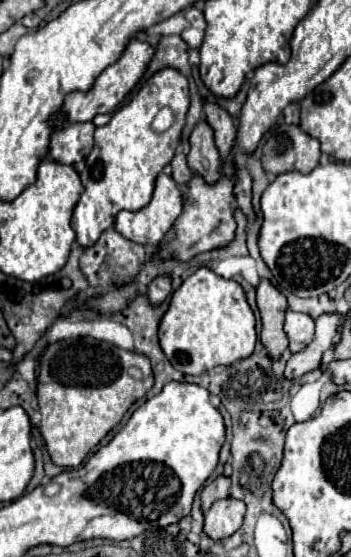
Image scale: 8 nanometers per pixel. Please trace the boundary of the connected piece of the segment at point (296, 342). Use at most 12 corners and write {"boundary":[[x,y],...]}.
{"boundary":[[285,313],[289,351],[313,341],[315,323],[307,313]]}

